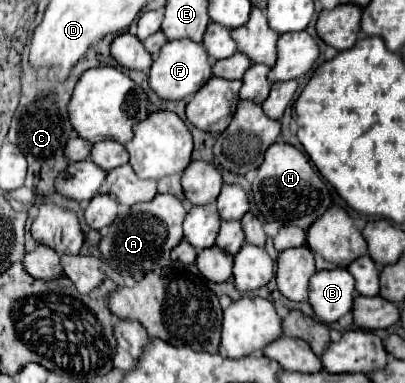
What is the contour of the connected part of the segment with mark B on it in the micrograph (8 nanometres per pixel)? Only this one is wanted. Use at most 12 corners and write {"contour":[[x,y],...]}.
{"contour":[[343,270],[315,272],[309,304],[331,324],[353,306],[355,280]]}

